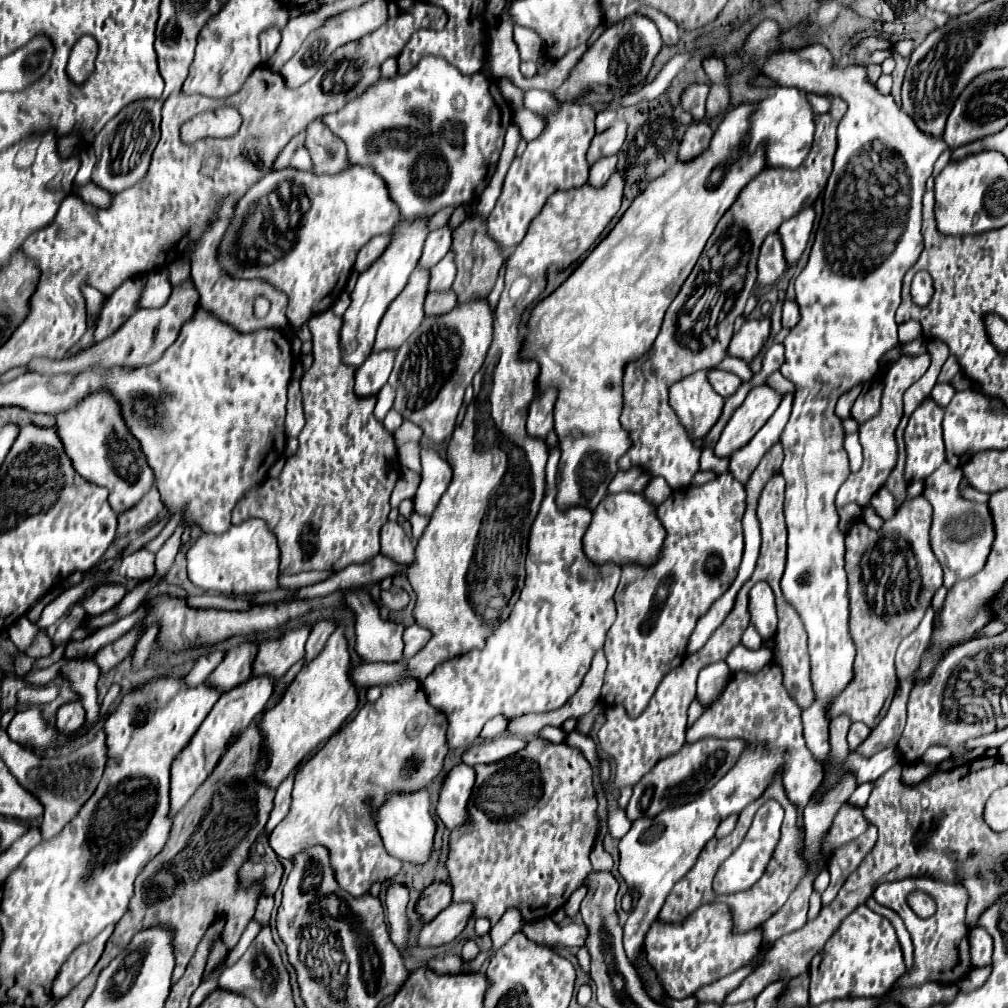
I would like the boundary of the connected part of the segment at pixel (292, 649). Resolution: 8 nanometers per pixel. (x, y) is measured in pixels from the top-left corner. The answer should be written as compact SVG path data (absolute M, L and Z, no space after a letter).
M303 625L299 629L287 631L279 639L265 639L259 643L259 653L253 661L253 675L267 675L281 679L291 665L295 665L305 655L305 641L311 627Z

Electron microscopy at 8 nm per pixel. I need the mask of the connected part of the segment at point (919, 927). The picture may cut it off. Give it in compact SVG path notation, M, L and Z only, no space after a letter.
M909 877L909 879L879 885L873 893L873 899L883 907L893 909L903 919L907 931L911 933L911 941L915 945L915 971L911 975L903 975L895 985L923 985L929 981L955 983L955 981L963 979L965 973L969 973L969 969L971 969L969 941L967 941L969 927L965 923L965 905L967 905L969 897L967 897L967 889L963 889L963 885L935 881L933 877Z

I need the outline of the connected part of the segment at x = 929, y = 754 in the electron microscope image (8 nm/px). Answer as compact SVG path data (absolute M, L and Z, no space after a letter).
M932 746L922 756L921 761L925 764L936 765L951 756L952 753L948 748L942 746Z

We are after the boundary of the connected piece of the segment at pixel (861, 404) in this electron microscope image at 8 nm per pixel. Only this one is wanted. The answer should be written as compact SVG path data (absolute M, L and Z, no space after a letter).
M869 381L865 383L861 395L857 397L857 401L851 407L851 417L861 425L863 421L869 421L871 417L875 417L875 413L879 413L879 405L881 405L881 385L877 381Z

